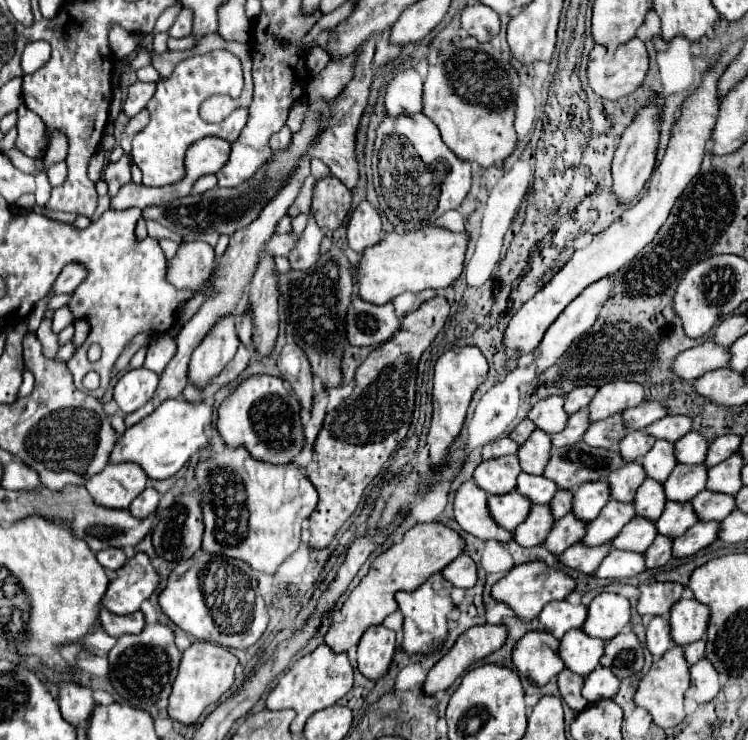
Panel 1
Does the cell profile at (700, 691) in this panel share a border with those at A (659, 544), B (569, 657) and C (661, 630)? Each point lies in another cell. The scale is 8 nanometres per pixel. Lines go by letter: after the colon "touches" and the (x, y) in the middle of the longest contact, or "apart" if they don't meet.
A: apart
B: apart
C: apart

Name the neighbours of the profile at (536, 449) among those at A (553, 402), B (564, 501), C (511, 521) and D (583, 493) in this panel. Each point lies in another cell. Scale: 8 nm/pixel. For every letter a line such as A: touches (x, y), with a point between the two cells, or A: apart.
A: touches (543, 431)
B: apart
C: apart
D: apart

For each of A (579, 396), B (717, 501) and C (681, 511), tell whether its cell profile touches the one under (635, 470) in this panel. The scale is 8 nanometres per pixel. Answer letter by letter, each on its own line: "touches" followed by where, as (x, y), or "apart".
A: apart
B: apart
C: apart

